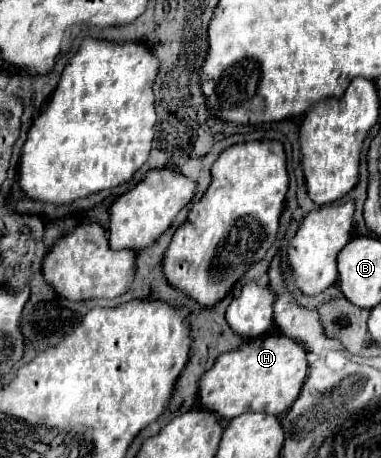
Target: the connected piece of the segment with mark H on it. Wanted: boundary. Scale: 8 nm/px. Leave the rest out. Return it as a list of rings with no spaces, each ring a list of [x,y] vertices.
[[[265,334],[241,344],[233,352],[217,358],[213,368],[201,376],[199,404],[215,412],[221,420],[231,420],[243,412],[265,412],[281,416],[297,400],[307,376],[305,348],[295,340],[281,334]]]

